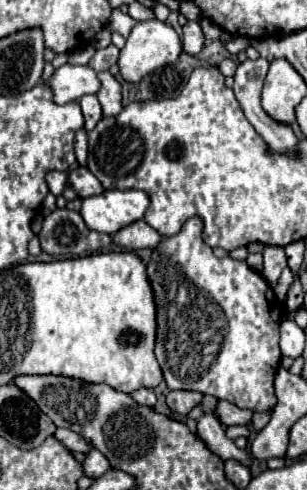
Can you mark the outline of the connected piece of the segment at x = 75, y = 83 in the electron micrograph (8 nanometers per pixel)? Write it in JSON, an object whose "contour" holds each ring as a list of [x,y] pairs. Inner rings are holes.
{"contour":[[[69,63],[59,67],[45,83],[53,89],[55,103],[59,105],[77,101],[79,97],[87,93],[97,93],[101,89],[101,81],[97,79],[97,73],[91,71],[91,67],[75,67]]]}

